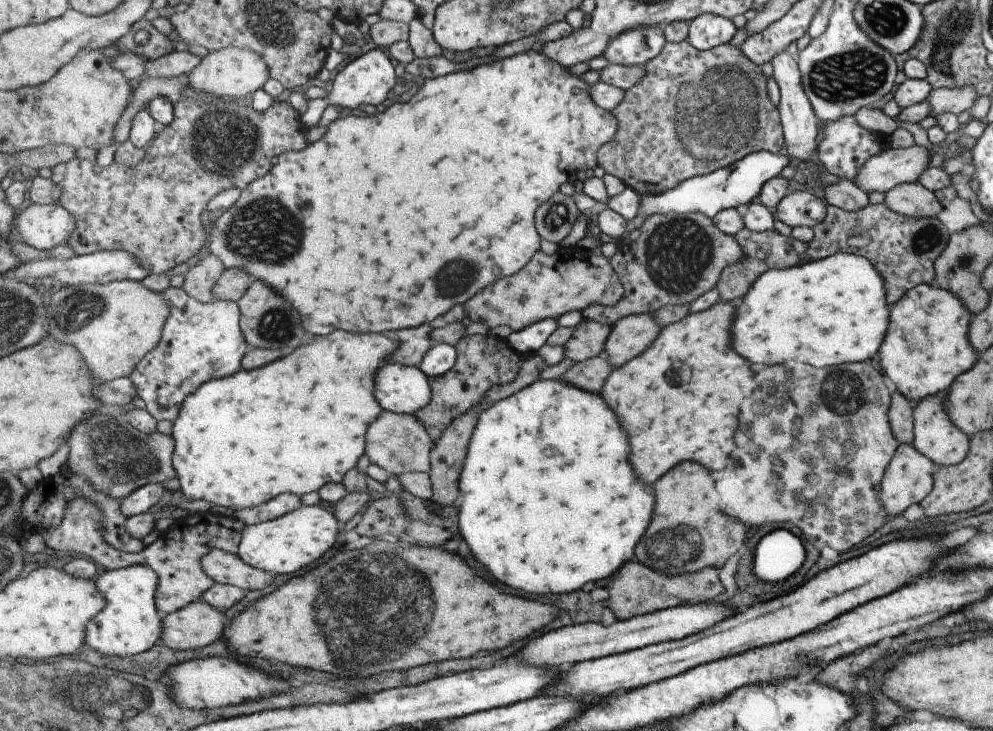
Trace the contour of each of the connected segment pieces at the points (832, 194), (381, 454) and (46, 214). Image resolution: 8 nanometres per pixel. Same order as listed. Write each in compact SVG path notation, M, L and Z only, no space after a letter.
M839 179L837 184L824 188L825 204L833 205L850 213L869 205L867 193L847 179Z
M385 411L370 424L366 436L366 454L371 462L384 468L390 474L405 474L405 472L431 472L432 450L436 442L427 432L427 427L417 415L406 415Z
M33 203L20 212L14 231L28 245L49 250L69 243L76 228L75 215L63 205Z

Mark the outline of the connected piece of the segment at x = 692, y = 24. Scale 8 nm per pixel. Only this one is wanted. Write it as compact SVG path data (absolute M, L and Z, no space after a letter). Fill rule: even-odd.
M705 13L688 22L686 40L693 48L706 51L729 42L735 31L736 28L730 20Z

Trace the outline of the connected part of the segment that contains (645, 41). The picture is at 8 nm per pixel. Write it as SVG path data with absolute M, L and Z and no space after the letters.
M637 27L612 38L602 55L610 64L643 67L659 54L665 43L662 27Z

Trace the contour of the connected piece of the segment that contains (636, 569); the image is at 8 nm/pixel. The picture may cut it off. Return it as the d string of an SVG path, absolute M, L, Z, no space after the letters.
M636 561L626 562L617 570L617 575L607 586L606 606L613 611L619 621L622 621L679 605L705 603L724 591L725 587L717 577L717 570L713 567L705 567L695 572L668 575L654 571L651 567Z

